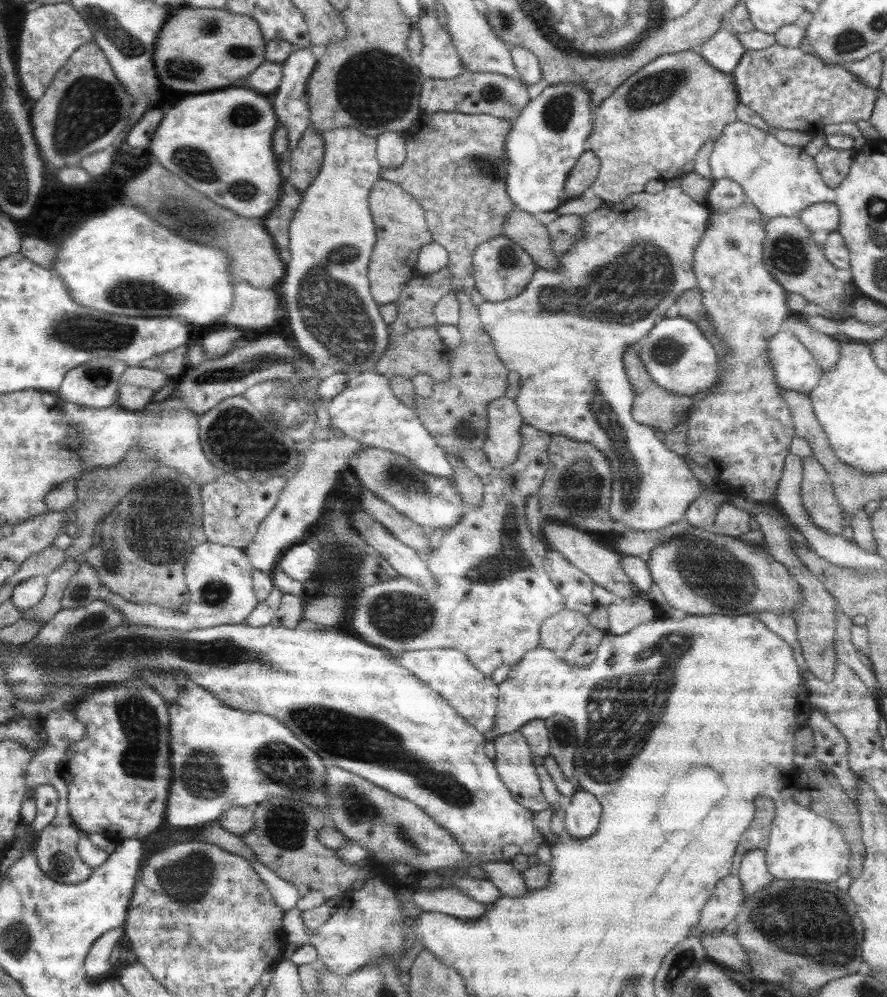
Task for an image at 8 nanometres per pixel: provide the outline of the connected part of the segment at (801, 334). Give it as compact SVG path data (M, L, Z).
M796 314L788 316L785 326L787 326L787 330L793 336L796 336L804 344L824 371L832 369L838 364L842 338L832 337L831 335L810 328Z

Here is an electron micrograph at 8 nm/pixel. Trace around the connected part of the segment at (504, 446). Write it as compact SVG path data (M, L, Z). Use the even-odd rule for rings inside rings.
M501 396L488 404L489 435L483 451L498 470L510 466L522 448L521 426L525 423L515 400Z

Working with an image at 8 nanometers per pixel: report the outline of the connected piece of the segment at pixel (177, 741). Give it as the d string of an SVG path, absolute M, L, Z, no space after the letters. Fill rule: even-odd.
M187 682L186 688L181 690L179 697L170 704L168 708L168 718L170 718L170 750L171 750L171 764L172 764L172 781L170 783L169 795L167 805L165 808L165 822L170 826L182 826L184 827L199 827L208 822L218 820L221 814L224 814L229 808L233 806L250 806L258 805L264 802L267 798L289 798L290 800L303 800L311 804L311 806L317 806L322 812L329 812L329 796L327 795L327 780L326 780L326 768L328 764L320 758L319 754L316 754L311 748L308 748L306 744L302 744L288 728L284 728L284 724L280 724L276 718L272 716L266 716L266 714L260 714L260 712L242 712L242 710L234 710L226 704L222 704L218 697L215 697L211 692L208 692L205 688L202 688L199 684Z

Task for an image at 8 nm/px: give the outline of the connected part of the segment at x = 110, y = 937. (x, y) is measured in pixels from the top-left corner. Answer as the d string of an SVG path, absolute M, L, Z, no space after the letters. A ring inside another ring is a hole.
M119 926L104 933L88 951L85 958L85 971L89 979L104 976L111 969L111 957L114 956L113 948L125 936L125 928Z

